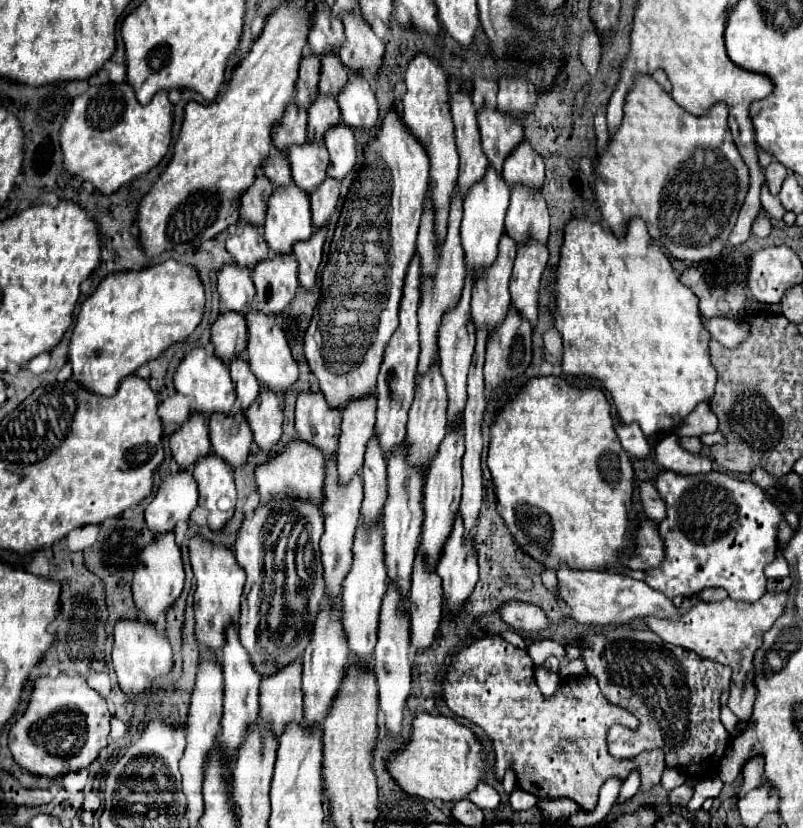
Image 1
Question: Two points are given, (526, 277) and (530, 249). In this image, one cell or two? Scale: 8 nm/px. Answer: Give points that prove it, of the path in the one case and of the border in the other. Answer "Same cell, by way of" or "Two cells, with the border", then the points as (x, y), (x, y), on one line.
Same cell, by way of (525, 263)

